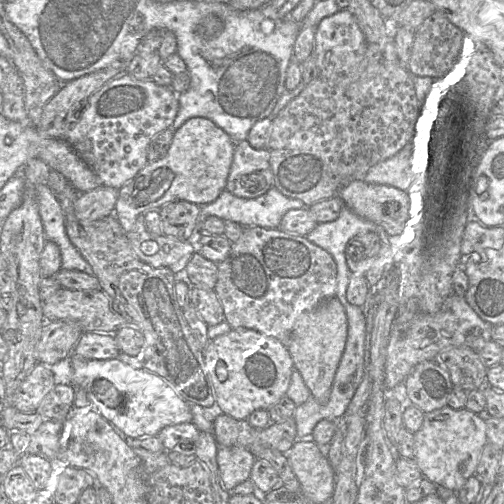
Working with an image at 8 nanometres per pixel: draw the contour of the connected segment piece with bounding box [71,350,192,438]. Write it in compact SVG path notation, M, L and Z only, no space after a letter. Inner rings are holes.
M72 354L72 385L87 394L93 407L110 424L132 438L157 436L166 426L192 422L189 404L158 375L133 369L119 359L88 361Z

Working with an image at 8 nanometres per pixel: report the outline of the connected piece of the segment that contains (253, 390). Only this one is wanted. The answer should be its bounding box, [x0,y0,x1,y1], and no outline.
[203,329,294,420]

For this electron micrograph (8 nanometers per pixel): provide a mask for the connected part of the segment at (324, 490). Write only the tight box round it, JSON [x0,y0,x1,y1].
[285,439,335,502]

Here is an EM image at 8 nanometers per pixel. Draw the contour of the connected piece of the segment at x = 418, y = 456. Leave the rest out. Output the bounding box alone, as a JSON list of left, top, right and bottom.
[414,405,486,492]

